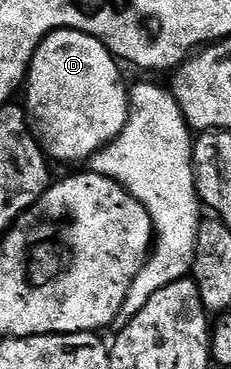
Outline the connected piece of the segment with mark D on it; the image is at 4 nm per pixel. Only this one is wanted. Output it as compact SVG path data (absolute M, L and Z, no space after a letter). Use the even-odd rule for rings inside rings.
M56 29L39 43L29 75L23 86L24 108L27 110L29 127L46 158L57 161L88 162L104 145L109 145L123 131L129 118L129 89L121 78L122 66L99 39L74 29Z

